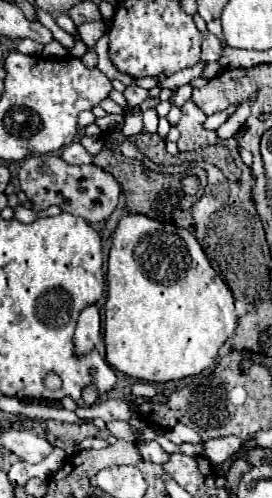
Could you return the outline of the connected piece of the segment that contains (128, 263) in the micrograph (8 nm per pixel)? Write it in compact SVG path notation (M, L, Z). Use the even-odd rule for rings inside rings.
M128 214L126 218L120 220L114 238L112 238L112 248L110 248L108 256L108 270L106 272L106 303L104 305L104 344L105 359L114 370L124 372L126 376L138 378L138 380L146 380L146 382L170 382L170 380L180 380L186 376L194 376L200 374L206 368L212 368L216 364L218 358L218 350L224 346L224 342L234 334L236 330L236 310L234 310L234 298L230 288L224 284L224 280L214 272L214 268L210 266L204 250L200 248L196 236L192 232L188 232L186 228L178 228L174 224L164 224L158 220L152 220L148 216L142 214Z

